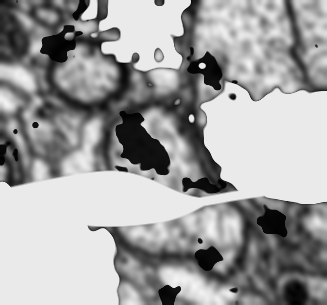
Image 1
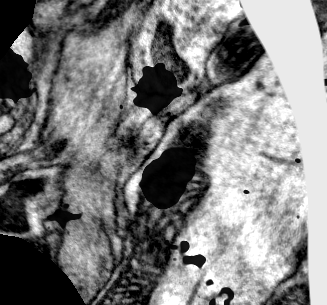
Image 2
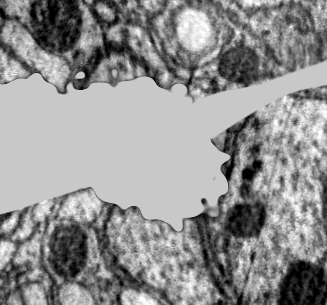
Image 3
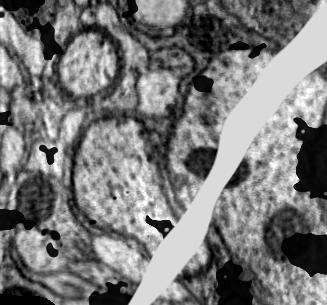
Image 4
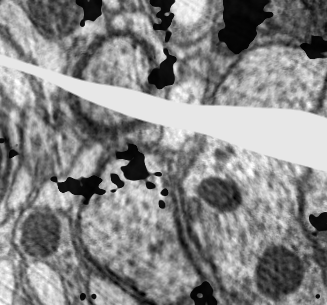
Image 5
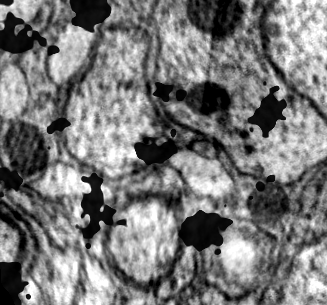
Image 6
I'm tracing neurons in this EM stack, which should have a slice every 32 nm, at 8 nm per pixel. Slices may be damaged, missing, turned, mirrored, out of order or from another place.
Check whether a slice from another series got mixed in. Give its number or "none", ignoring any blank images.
2

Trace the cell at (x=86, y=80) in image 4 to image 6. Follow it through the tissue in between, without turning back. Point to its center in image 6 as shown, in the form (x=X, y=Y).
(x=144, y=242)

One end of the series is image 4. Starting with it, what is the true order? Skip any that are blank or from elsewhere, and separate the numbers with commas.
4, 1, 5, 3, 6

